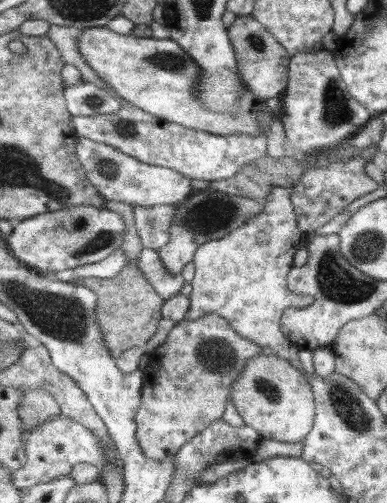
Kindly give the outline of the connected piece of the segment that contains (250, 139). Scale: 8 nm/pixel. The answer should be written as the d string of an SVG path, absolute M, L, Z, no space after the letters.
M134 105L120 107L114 114L73 116L71 127L76 138L82 136L109 144L140 162L171 168L194 180L222 181L232 178L249 162L267 155L267 137L262 134L218 136L163 121Z

